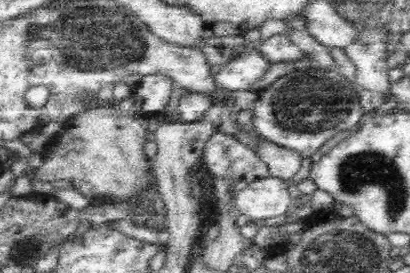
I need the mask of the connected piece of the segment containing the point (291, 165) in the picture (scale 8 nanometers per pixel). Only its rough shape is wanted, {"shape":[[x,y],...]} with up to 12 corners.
{"shape":[[263,140],[259,156],[270,175],[290,181],[302,167],[292,150]]}

